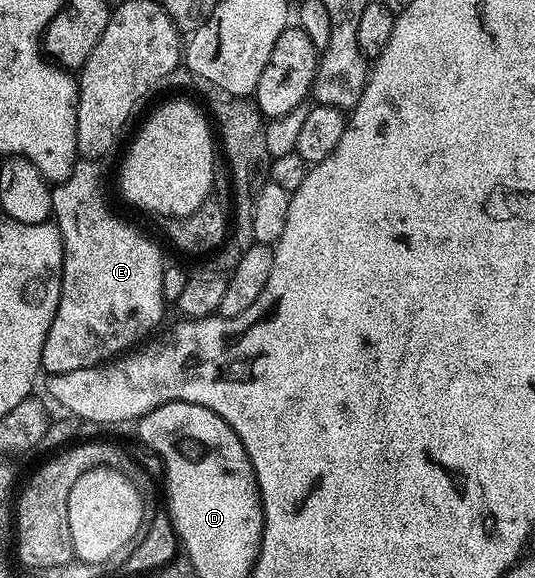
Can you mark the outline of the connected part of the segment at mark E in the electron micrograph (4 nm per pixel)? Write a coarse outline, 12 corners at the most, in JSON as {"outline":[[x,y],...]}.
{"outline":[[96,161],[55,184],[64,272],[40,366],[97,367],[166,310],[164,255]]}

